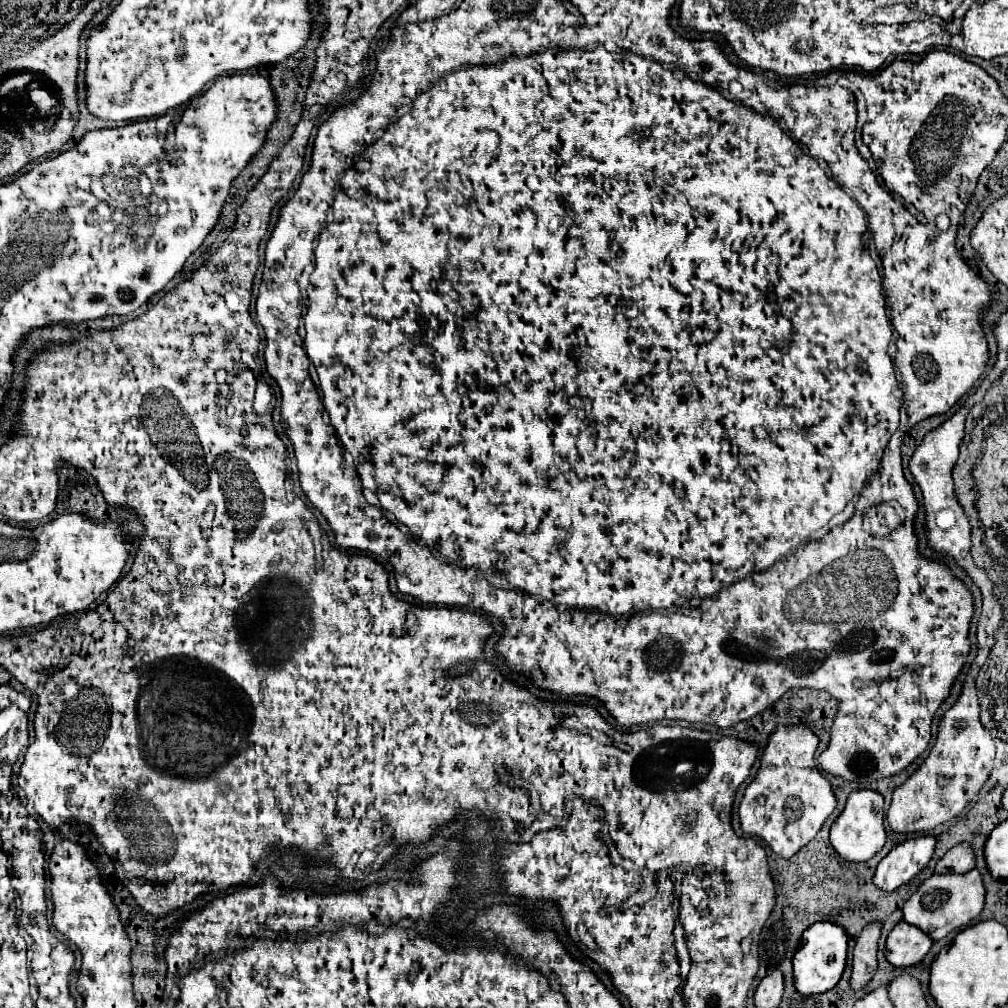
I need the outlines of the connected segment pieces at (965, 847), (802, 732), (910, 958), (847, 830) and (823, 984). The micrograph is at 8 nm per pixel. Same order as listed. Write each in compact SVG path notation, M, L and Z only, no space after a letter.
M958 843L936 863L936 873L966 873L974 869L974 865L974 849L968 843Z
M806 725L776 727L774 733L768 737L768 745L764 747L760 769L752 779L752 783L746 787L744 799L740 803L738 815L740 815L742 831L748 835L762 837L772 847L772 851L784 859L790 859L806 843L810 843L820 831L820 827L824 825L824 821L830 817L830 813L836 809L836 797L832 793L832 785L816 767L816 759L814 759L816 747L818 747L818 737Z
M900 921L886 939L886 959L896 967L910 967L922 961L932 947L930 935L918 931L918 927Z
M858 789L852 791L844 811L830 827L830 843L836 853L846 861L864 861L864 857L874 857L886 843L884 831L884 799L878 791L872 789Z
M818 921L810 925L800 941L800 947L792 959L794 963L794 985L802 995L824 993L840 981L846 967L846 951L848 951L848 935L846 931L832 921Z

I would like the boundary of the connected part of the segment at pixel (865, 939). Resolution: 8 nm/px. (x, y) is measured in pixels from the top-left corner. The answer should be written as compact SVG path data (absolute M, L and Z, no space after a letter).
M872 921L864 927L862 935L858 937L854 947L854 963L852 963L854 969L850 977L852 989L862 989L874 977L878 967L876 951L880 935L882 935L882 921Z

